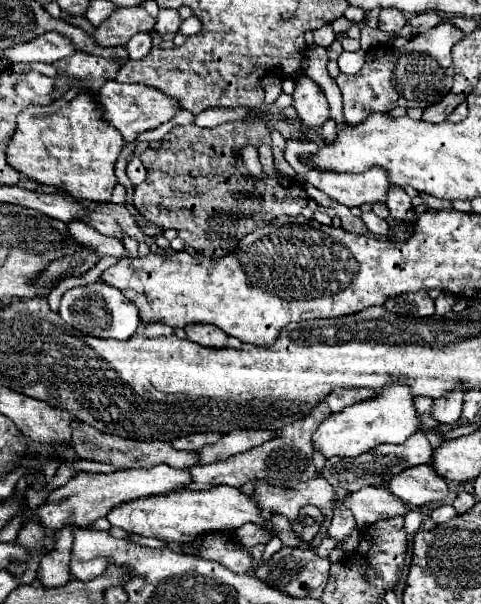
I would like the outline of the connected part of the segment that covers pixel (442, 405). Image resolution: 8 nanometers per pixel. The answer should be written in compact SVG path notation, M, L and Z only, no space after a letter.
M454 390L454 392L448 392L448 396L434 400L432 418L440 424L456 424L462 414L462 398L464 398L464 392Z

